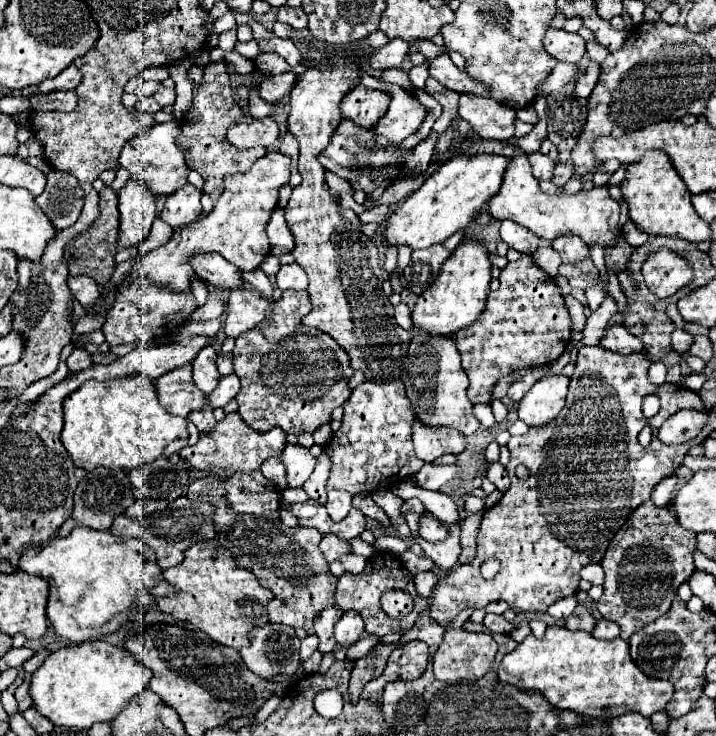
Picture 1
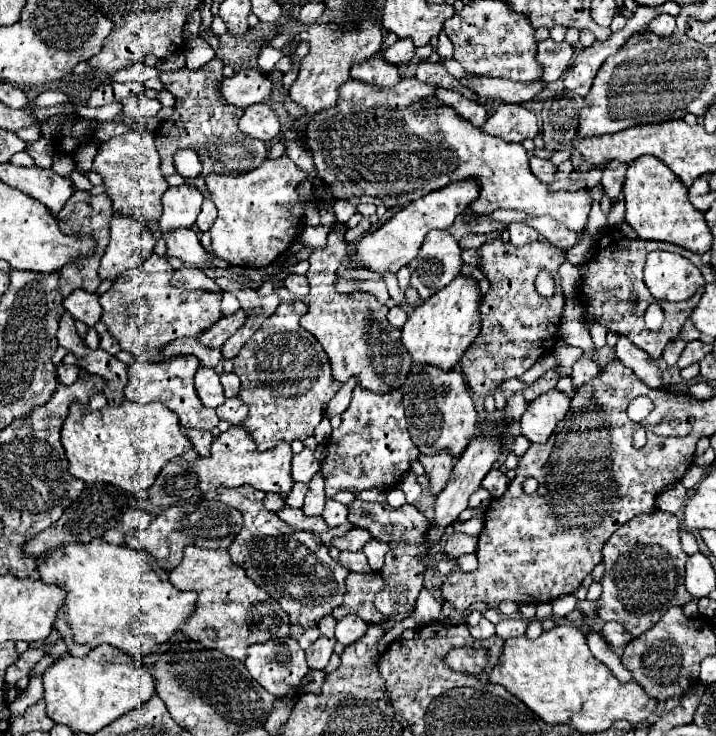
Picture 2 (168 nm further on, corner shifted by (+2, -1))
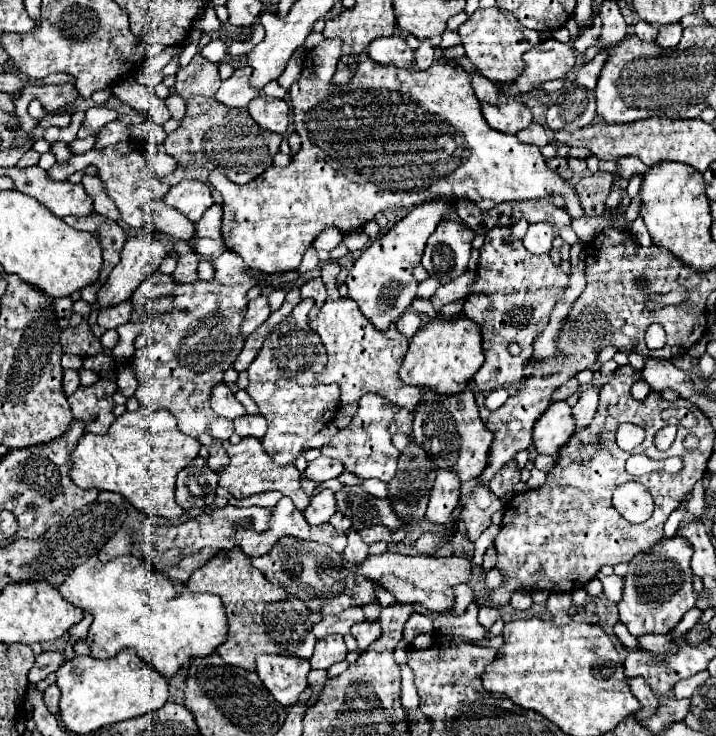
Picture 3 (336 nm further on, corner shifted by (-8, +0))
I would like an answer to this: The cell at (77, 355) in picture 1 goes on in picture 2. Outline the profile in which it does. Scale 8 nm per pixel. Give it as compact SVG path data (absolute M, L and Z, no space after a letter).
M67 364L57 366L57 378L59 382L65 382L65 384L71 384L73 380L77 380L79 372L81 372L79 366L67 366Z

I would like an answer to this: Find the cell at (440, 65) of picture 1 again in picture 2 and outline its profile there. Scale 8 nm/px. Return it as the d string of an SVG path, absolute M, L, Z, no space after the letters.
M465 76L459 80L465 88L473 90L479 100L501 100L509 104L527 104L535 100L541 90L547 86L545 80L533 82L515 82L503 78L489 78L489 76Z

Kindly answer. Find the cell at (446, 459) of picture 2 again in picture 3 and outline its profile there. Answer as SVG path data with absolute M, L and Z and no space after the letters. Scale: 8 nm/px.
M443 469L437 471L435 487L431 491L431 499L425 513L425 519L429 523L443 525L443 527L451 525L451 515L459 505L459 487L461 483L455 473L443 471Z

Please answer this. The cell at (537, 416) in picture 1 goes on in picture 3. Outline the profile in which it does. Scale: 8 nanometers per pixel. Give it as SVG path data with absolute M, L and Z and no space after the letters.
M565 401L551 403L551 407L537 419L533 429L533 445L543 455L557 455L559 449L575 433L571 407Z

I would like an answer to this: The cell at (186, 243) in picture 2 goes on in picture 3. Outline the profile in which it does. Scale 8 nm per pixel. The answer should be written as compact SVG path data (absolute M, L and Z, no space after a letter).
M155 199L155 203L145 203L143 213L147 215L149 223L171 237L171 241L191 241L195 237L193 223L189 219L183 219L179 211L167 207L163 201Z

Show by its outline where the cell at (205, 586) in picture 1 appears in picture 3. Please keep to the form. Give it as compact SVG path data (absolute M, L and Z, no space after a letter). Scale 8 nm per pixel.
M239 547L219 551L211 563L205 563L191 575L187 589L195 593L215 593L221 597L229 617L229 639L217 649L217 653L227 665L255 671L255 659L261 653L303 659L313 655L317 639L311 633L307 605L299 599L289 599L281 587L267 583L261 571L251 567L249 557Z

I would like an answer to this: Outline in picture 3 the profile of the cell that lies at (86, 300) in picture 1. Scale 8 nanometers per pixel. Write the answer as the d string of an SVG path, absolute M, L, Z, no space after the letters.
M129 301L121 303L117 307L101 309L99 317L97 317L97 323L105 329L117 329L119 325L125 325L125 323L131 321L131 311L133 311L133 305Z

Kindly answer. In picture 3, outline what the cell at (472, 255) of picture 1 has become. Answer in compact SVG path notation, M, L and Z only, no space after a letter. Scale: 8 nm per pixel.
M455 317L451 321L433 319L421 327L409 343L409 351L399 367L399 377L407 385L423 387L439 395L457 395L465 391L467 383L483 365L481 331L467 317Z

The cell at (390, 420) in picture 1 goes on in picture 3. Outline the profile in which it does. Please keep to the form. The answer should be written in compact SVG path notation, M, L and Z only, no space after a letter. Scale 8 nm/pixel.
M367 393L359 401L359 409L353 415L351 423L347 427L339 429L339 433L321 449L321 453L341 459L345 463L345 469L361 479L375 477L375 479L389 483L397 475L397 457L399 457L399 451L389 441L389 435L391 433L407 433L409 435L411 423L413 423L411 411L397 407L379 395Z

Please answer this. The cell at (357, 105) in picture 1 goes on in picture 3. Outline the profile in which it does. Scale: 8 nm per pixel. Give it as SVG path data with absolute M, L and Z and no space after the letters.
M389 35L383 39L375 39L367 47L369 57L379 63L379 65L395 65L401 69L411 69L413 67L413 49L407 45L403 35Z

